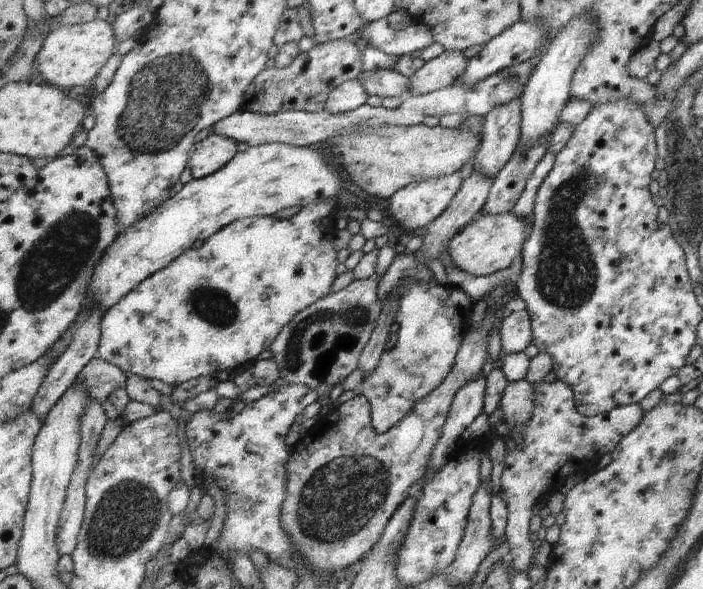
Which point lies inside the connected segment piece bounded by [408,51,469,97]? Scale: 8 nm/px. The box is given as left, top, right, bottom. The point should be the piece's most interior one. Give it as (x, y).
(442, 72)

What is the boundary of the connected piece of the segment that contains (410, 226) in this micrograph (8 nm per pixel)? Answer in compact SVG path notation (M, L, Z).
M459 171L439 178L411 183L392 196L388 206L388 214L392 216L394 224L411 232L415 228L427 228L428 224L431 224L448 210L463 184L464 180L459 176Z

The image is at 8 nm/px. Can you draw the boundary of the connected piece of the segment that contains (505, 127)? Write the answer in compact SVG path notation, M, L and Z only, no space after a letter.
M523 96L517 97L503 106L494 108L484 117L484 127L481 132L482 144L477 156L475 156L473 171L483 171L488 177L495 178L516 154L522 131L520 127L522 104Z

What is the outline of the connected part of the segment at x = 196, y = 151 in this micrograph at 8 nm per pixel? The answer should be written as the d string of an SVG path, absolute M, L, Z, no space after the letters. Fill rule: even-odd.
M217 134L209 135L194 144L188 160L193 179L211 176L226 167L239 154L237 142Z

